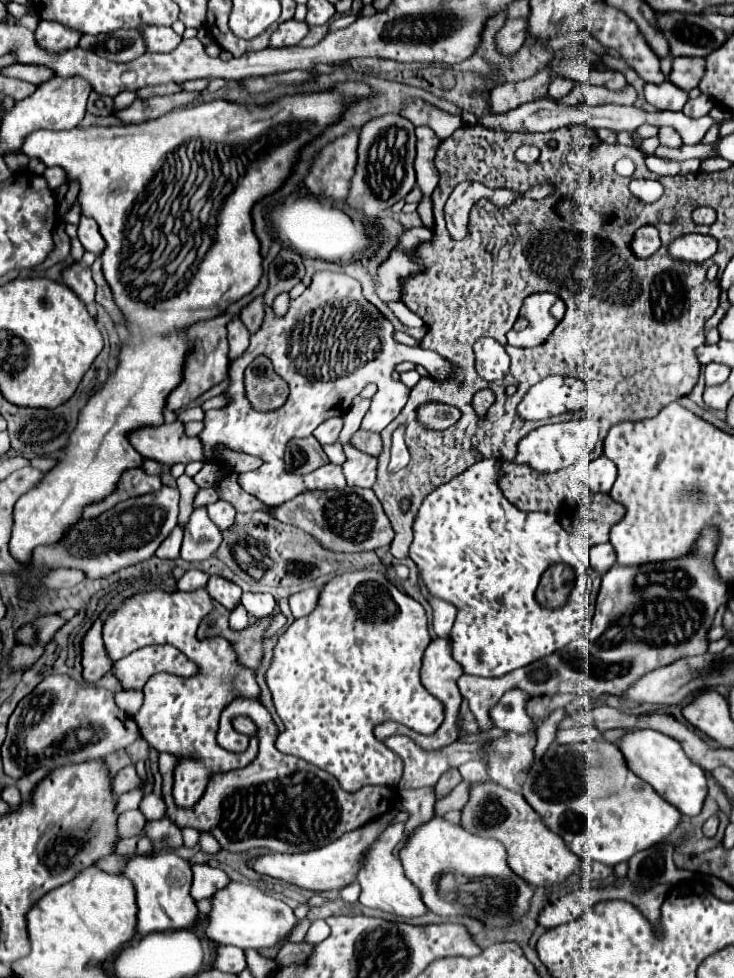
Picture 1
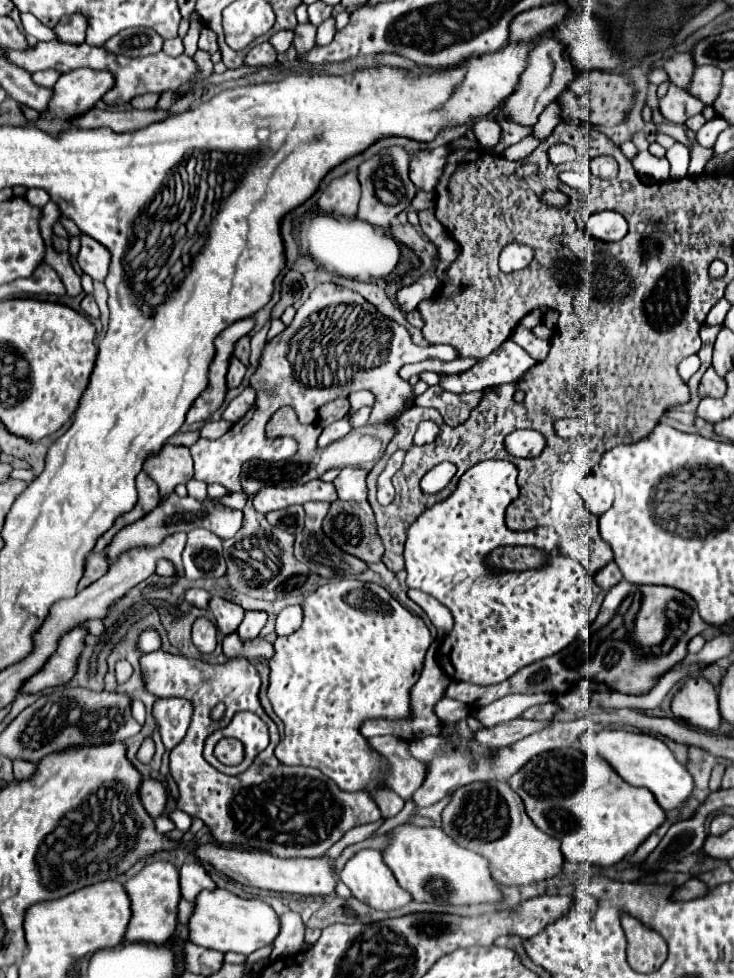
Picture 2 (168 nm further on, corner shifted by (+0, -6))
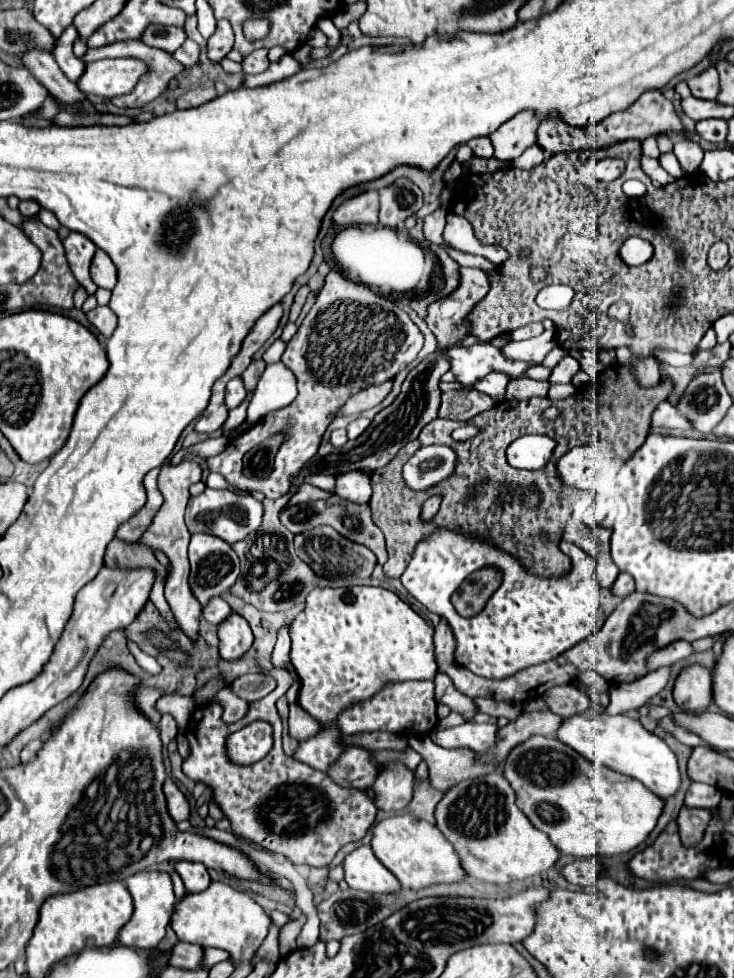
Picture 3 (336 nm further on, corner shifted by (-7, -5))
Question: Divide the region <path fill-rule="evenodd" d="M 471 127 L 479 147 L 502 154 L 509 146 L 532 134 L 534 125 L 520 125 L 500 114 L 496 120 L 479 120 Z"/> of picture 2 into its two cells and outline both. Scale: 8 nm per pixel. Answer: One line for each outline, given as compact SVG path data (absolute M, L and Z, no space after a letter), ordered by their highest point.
M501 114L496 117L495 121L499 123L503 130L503 136L499 144L492 148L495 154L502 154L509 146L512 146L533 133L534 125L520 125L516 121L508 117L506 118Z
M479 120L477 124L472 124L475 134L475 141L479 147L484 149L492 149L499 144L503 136L503 130L495 120Z

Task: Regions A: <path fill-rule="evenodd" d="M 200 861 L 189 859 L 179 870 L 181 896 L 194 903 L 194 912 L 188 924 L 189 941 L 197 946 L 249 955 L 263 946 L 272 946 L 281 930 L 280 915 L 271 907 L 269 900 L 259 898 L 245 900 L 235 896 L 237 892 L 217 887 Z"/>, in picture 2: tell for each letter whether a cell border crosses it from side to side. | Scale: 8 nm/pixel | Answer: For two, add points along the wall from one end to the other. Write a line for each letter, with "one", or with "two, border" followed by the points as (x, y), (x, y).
A: two, border (218, 887), (211, 890), (204, 889), (194, 902)

